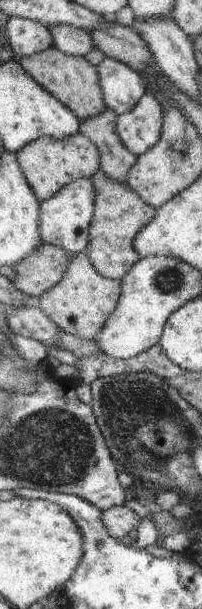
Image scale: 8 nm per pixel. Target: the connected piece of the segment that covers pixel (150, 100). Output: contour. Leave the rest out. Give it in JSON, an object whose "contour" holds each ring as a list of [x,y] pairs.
{"contour":[[[147,91],[134,109],[117,116],[117,134],[124,147],[139,156],[160,139],[163,128],[163,106],[157,97]]]}

